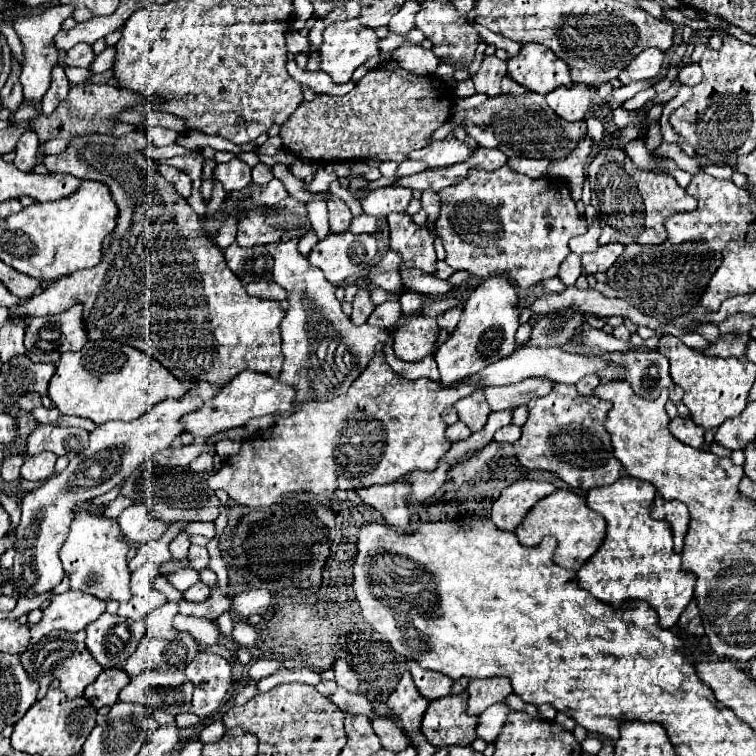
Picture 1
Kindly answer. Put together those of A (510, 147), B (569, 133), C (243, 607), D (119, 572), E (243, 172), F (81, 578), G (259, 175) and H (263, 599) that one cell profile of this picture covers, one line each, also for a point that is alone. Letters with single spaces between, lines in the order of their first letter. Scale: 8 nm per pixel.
A B
C H
D F
E
G

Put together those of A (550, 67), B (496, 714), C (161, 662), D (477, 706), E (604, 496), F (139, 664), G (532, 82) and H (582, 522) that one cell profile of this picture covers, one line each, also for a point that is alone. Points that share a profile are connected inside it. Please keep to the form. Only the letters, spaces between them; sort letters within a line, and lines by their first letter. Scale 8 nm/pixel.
A G
B
C F
D
E
H

